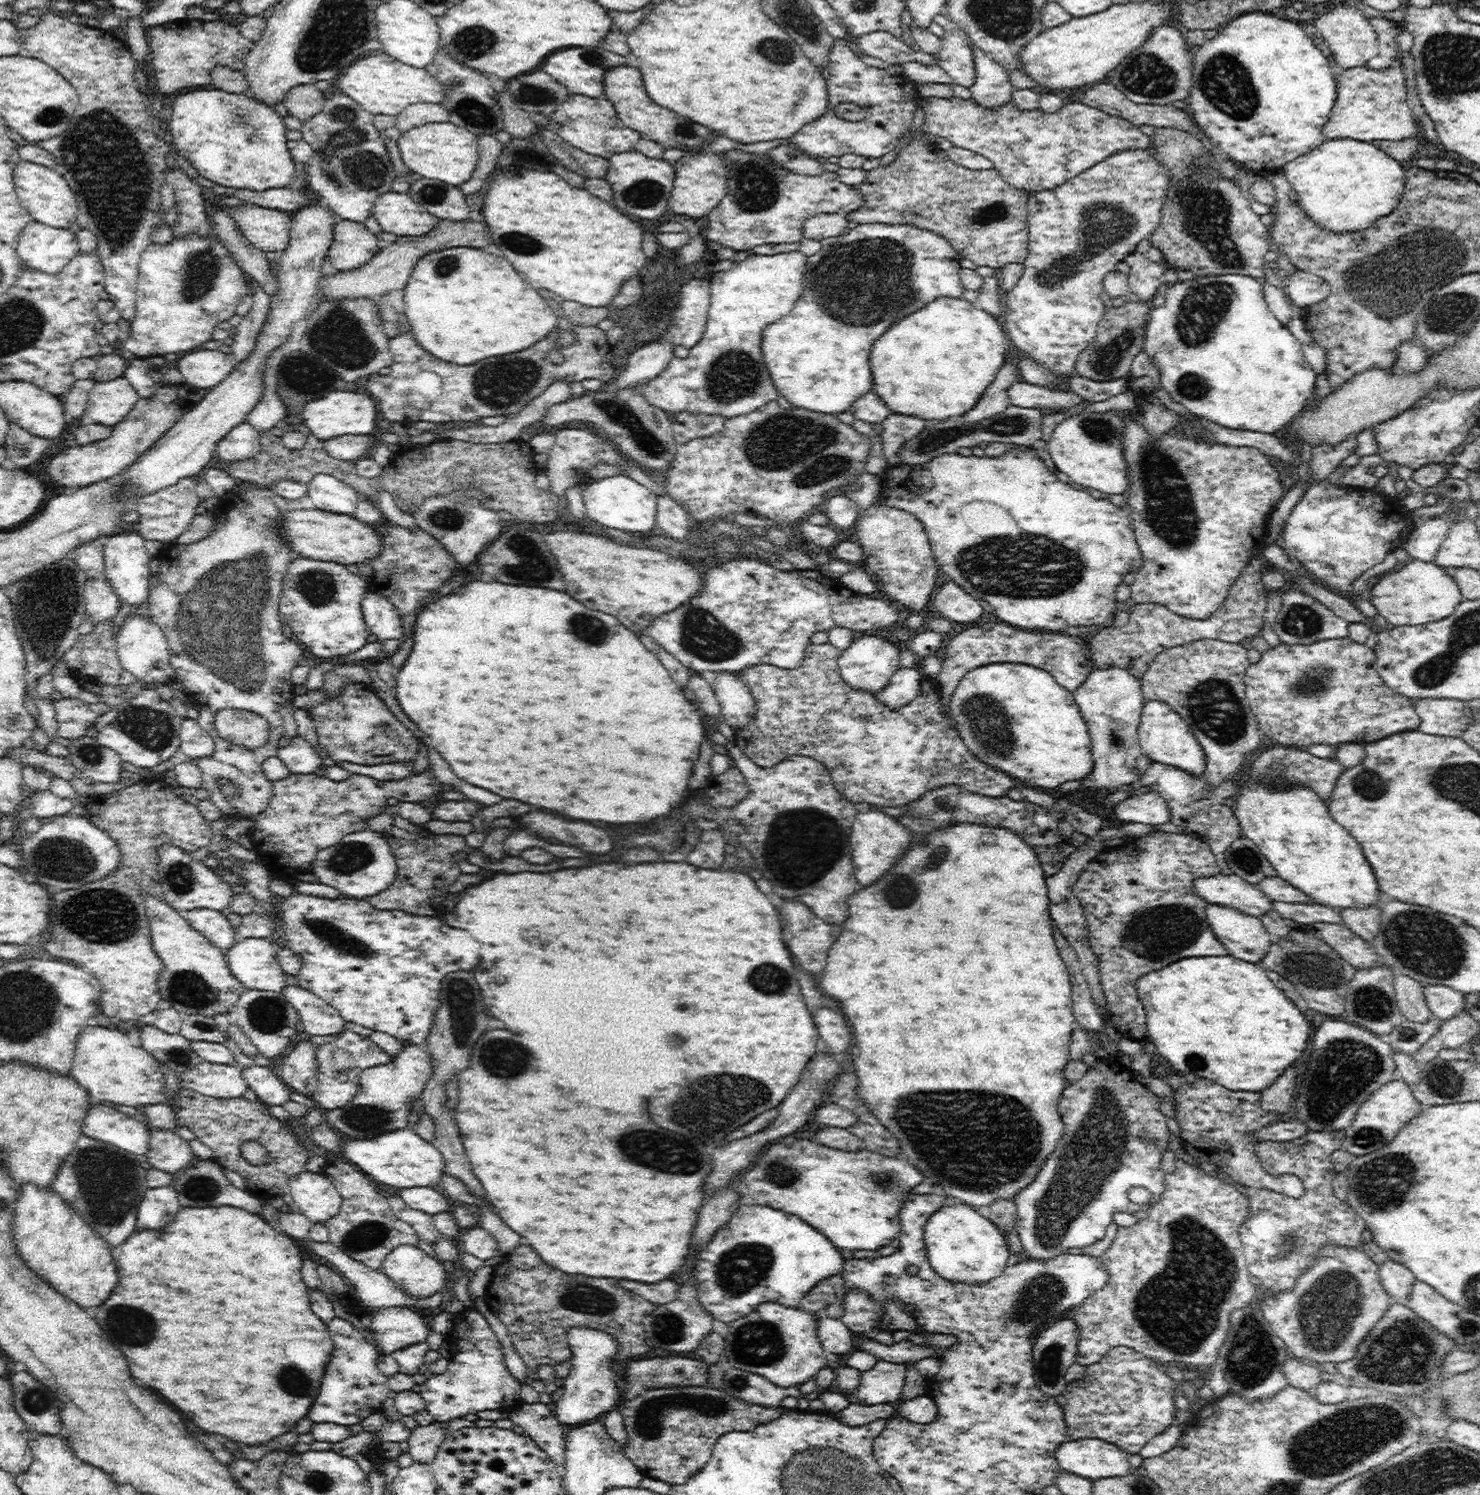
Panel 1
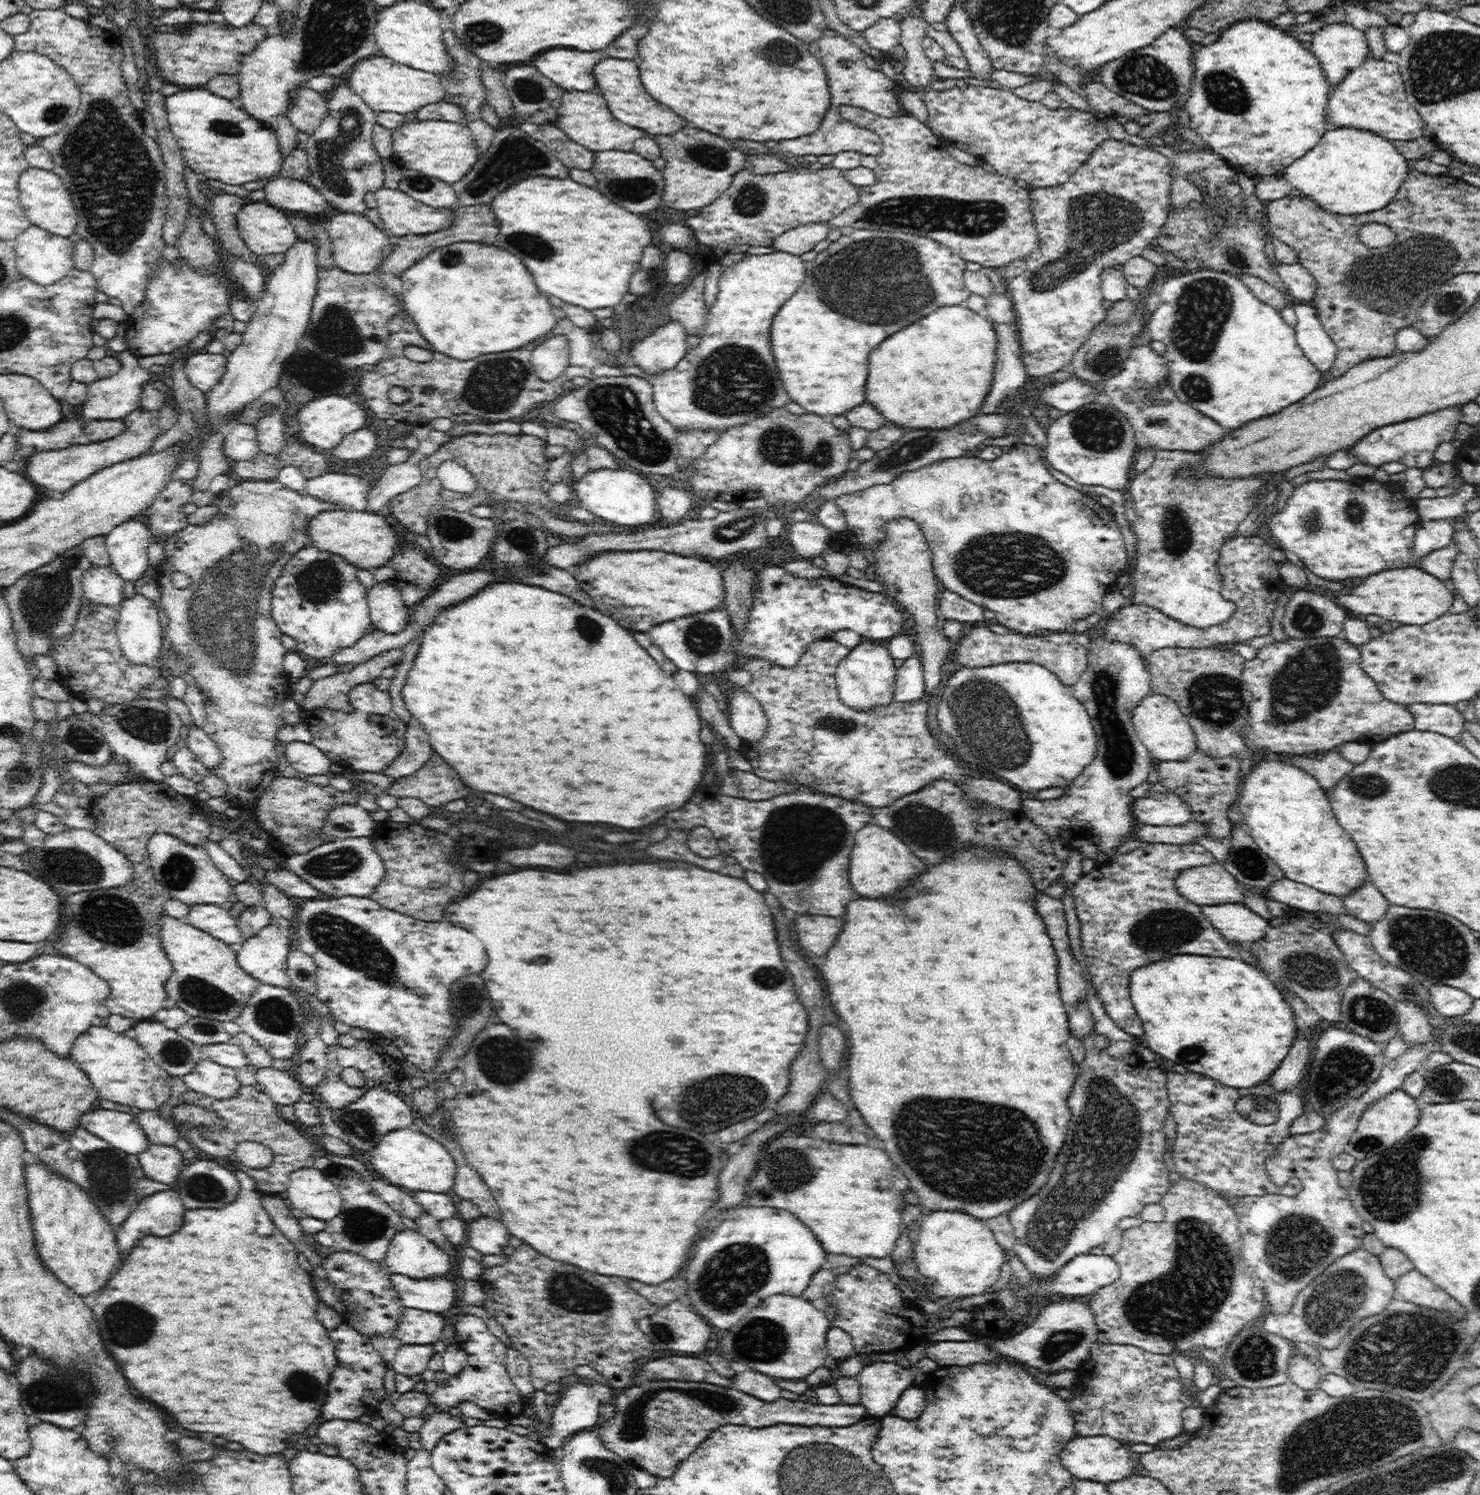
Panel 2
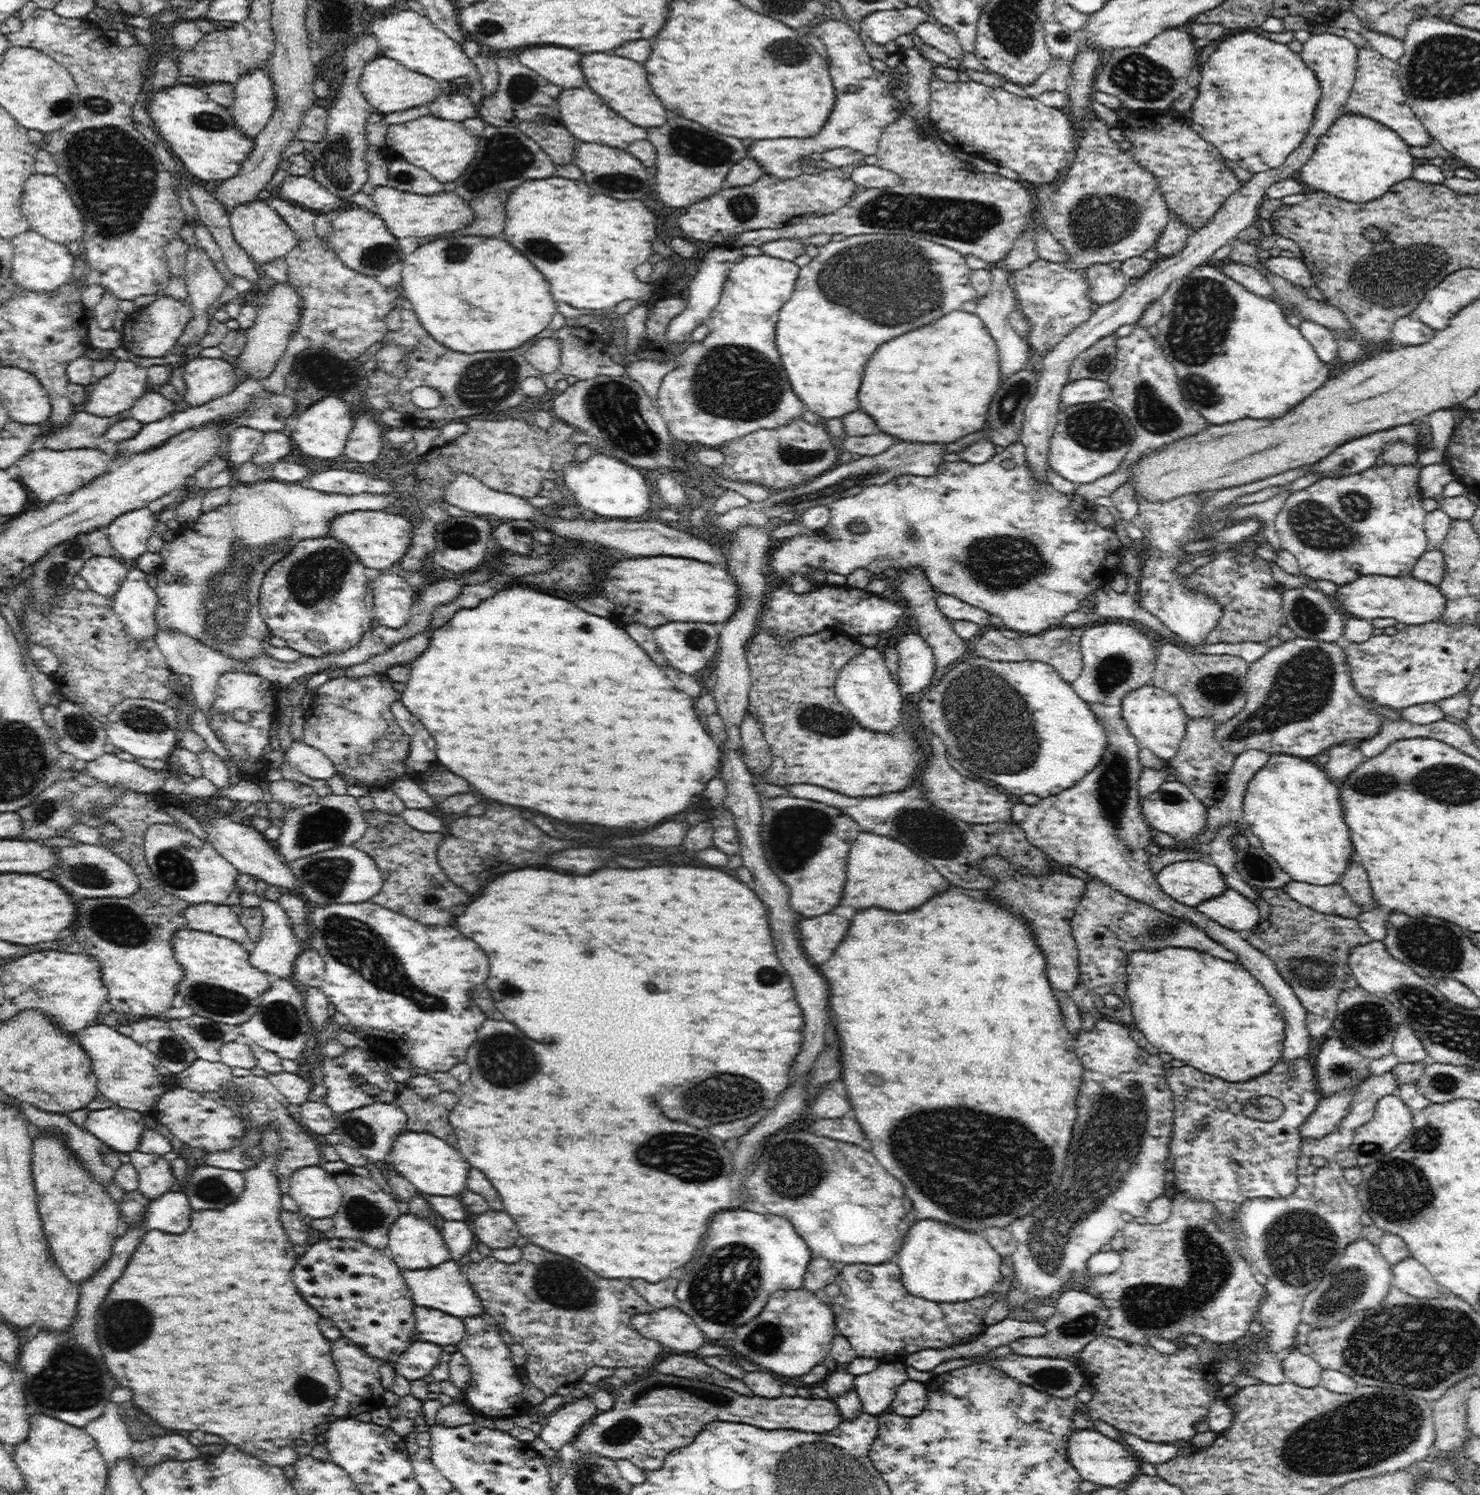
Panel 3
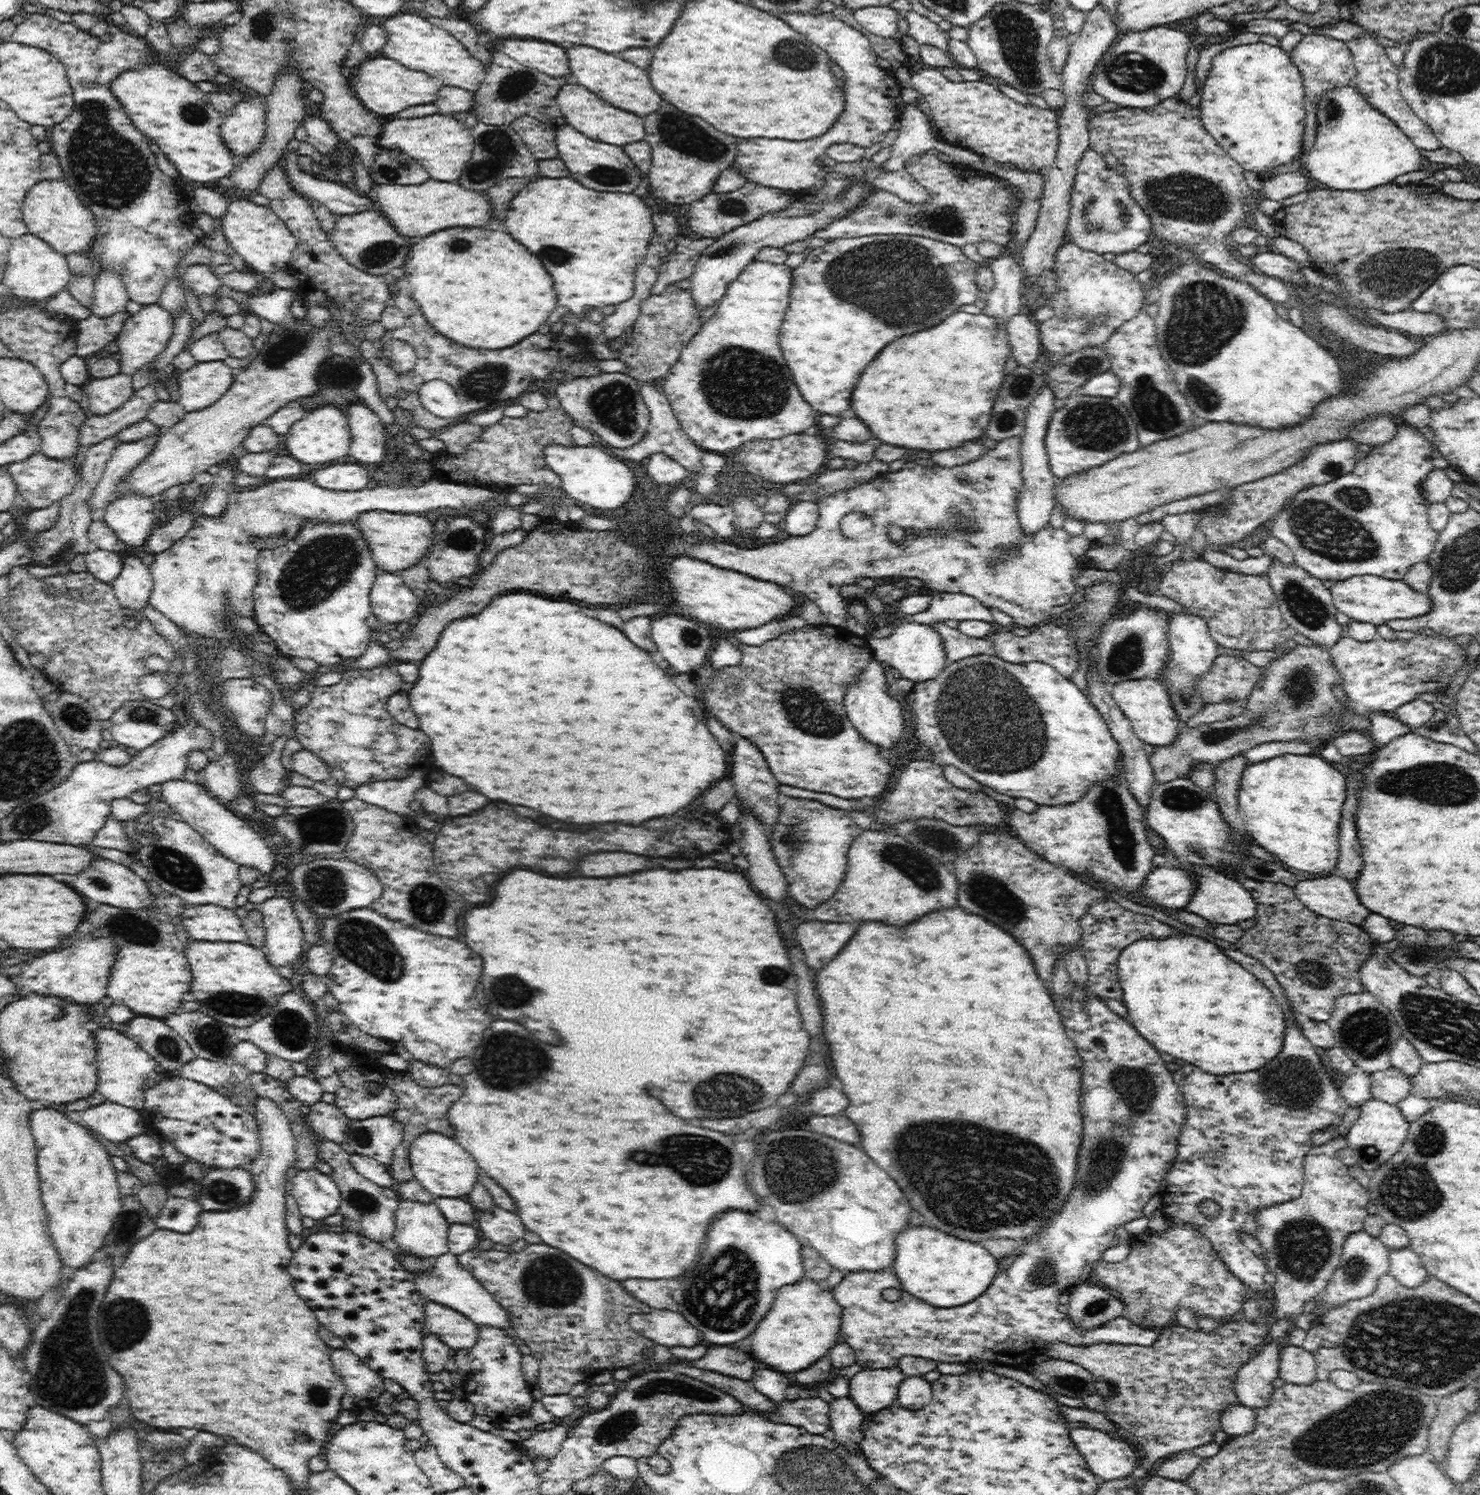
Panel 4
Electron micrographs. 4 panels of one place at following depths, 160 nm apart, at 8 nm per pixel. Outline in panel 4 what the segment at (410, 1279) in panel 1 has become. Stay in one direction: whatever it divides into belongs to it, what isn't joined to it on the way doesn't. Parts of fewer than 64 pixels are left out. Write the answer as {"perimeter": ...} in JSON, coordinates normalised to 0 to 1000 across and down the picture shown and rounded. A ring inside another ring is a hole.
{"perimeter":[[[270,801],[267,815],[268,821],[266,829],[269,832],[270,839],[280,839],[293,843],[295,841],[303,837],[303,824],[304,819],[293,804],[285,805]]]}

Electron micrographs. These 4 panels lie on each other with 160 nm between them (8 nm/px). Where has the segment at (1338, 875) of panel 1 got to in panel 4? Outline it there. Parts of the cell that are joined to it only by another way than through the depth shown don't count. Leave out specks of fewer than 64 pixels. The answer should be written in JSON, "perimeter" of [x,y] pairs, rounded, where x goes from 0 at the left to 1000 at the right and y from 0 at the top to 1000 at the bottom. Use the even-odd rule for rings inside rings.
{"perimeter":[[[869,504],[863,507],[843,511],[839,518],[839,524],[836,534],[837,545],[841,548],[842,558],[851,567],[861,572],[872,581],[888,586],[897,586],[904,578],[904,559],[905,559],[905,547],[907,539],[910,532],[909,519],[901,514],[892,504],[880,506]]]}

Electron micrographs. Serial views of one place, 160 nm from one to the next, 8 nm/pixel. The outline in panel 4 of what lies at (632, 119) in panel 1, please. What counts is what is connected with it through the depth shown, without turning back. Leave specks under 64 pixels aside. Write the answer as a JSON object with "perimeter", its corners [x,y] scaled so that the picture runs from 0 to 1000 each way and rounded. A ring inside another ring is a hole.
{"perimeter":[[[389,31],[386,33],[382,33],[382,37],[384,37],[385,54],[395,58],[414,71],[430,75],[433,78],[438,78],[446,72],[447,66],[441,59],[438,49],[434,45],[430,45],[427,41],[422,40],[416,35],[410,35],[399,31]]]}

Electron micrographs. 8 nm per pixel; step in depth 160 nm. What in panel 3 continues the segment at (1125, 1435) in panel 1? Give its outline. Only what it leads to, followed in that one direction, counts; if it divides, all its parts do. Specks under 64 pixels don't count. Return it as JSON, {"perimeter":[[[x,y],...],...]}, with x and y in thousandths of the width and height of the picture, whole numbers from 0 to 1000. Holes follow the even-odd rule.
{"perimeter":[[[743,893],[732,900],[732,903],[726,906],[724,910],[730,912],[734,924],[739,928],[738,936],[733,939],[732,944],[726,944],[725,954],[730,957],[738,957],[739,950],[745,950],[757,958],[765,959],[779,965],[793,965],[804,964],[808,958],[808,952],[814,951],[815,945],[825,930],[822,921],[821,912],[812,912],[808,900],[796,897],[797,902],[793,906],[785,906],[778,900],[761,898],[756,895]]]}

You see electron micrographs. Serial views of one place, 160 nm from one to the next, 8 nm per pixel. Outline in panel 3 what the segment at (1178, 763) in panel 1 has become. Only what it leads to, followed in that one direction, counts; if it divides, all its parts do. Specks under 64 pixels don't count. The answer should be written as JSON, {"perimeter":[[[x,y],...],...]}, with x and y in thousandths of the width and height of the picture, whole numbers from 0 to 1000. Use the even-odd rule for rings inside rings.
{"perimeter":[[[779,457],[770,459],[758,467],[757,479],[763,490],[766,492],[770,501],[777,501],[782,507],[790,509],[797,502],[801,491],[801,478],[797,469],[788,462],[781,460]]]}

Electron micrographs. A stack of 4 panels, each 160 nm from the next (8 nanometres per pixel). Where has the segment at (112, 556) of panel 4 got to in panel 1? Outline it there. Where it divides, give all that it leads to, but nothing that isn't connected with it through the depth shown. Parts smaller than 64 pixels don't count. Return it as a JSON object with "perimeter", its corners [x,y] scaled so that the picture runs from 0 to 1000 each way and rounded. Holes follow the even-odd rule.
{"perimeter":[[[59,387],[56,395],[57,401],[57,409],[60,411],[64,418],[76,415],[80,407],[82,401],[77,396],[76,392],[70,387]]]}

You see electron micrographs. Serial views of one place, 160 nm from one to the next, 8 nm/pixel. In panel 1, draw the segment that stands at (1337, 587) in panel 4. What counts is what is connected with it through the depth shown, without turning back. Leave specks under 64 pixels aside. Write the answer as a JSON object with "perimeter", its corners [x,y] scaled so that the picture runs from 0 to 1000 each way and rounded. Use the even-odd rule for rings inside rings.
{"perimeter":[[[955,374],[947,381],[932,385],[932,389],[927,389],[926,403],[932,411],[942,419],[958,419],[964,416],[970,416],[980,412],[989,401],[986,392],[976,381],[969,375],[961,376]]]}

